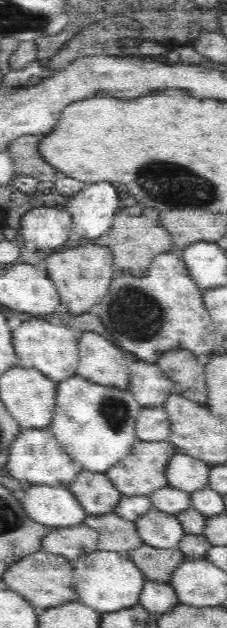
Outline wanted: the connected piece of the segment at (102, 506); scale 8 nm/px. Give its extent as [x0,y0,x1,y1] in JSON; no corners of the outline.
[67,469,124,516]

